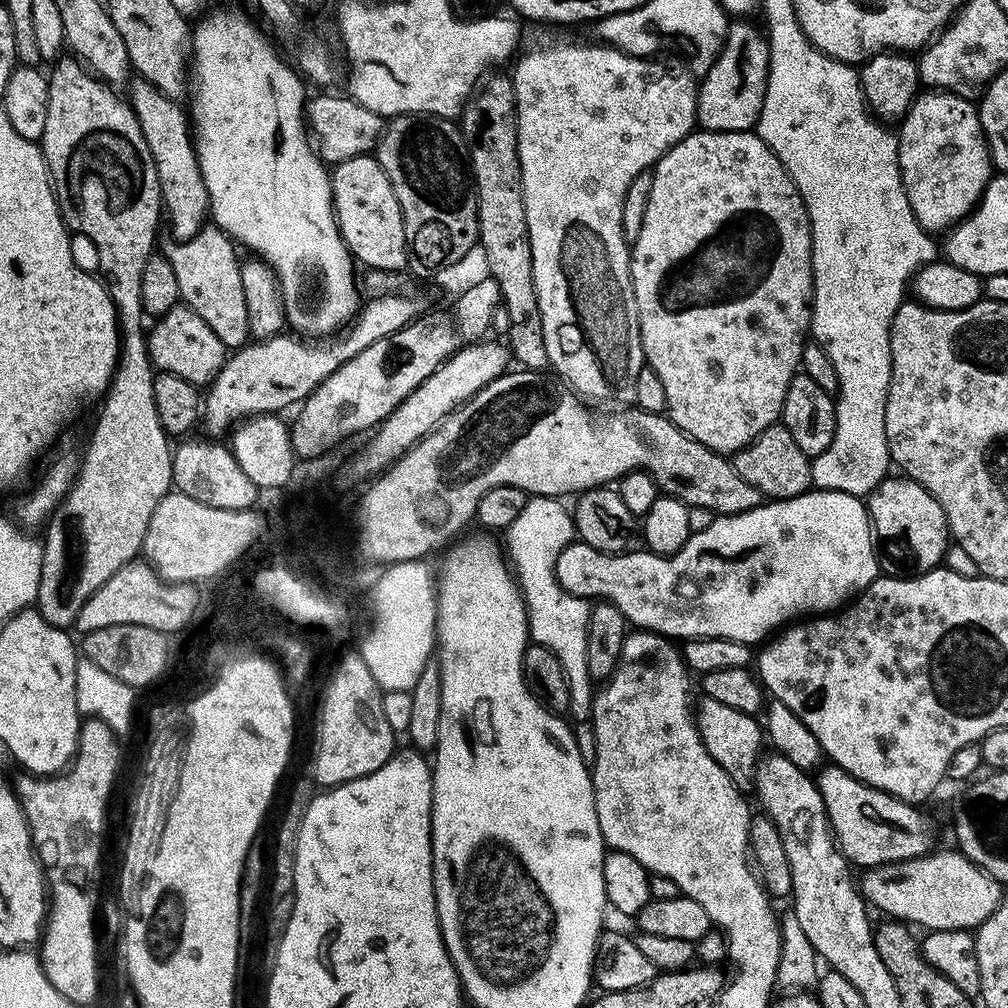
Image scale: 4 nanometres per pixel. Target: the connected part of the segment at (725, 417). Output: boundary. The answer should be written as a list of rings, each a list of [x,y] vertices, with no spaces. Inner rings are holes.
[[[693,130],[685,140],[680,140],[668,149],[668,153],[660,160],[657,160],[652,172],[652,189],[650,190],[650,202],[646,202],[646,218],[642,218],[642,230],[638,234],[636,243],[630,248],[630,263],[632,265],[632,285],[634,286],[634,298],[638,306],[638,322],[640,323],[640,337],[642,338],[642,350],[647,367],[658,374],[658,382],[666,390],[666,415],[676,427],[681,428],[687,436],[693,436],[702,446],[713,448],[721,454],[735,454],[740,449],[747,446],[762,430],[766,430],[771,424],[777,423],[781,419],[784,410],[784,399],[786,390],[790,382],[798,374],[801,367],[801,358],[804,345],[810,336],[810,321],[812,319],[812,289],[814,281],[812,278],[812,224],[808,221],[808,211],[804,205],[804,200],[800,197],[800,191],[796,188],[796,183],[790,178],[790,174],[782,166],[782,162],[762,142],[762,138],[752,130],[747,132],[706,132],[703,130]]]

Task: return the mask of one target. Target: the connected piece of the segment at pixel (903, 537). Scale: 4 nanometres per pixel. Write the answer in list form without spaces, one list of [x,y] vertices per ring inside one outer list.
[[[886,478],[866,500],[868,518],[872,521],[875,535],[884,540],[901,544],[912,555],[912,564],[917,573],[941,567],[944,553],[948,551],[950,533],[948,520],[942,506],[918,482],[907,478]]]

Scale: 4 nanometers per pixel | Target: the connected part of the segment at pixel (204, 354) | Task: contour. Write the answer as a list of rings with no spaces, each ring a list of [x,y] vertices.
[[[181,302],[172,308],[165,316],[159,317],[151,325],[147,333],[148,356],[152,359],[153,369],[178,374],[178,378],[186,378],[186,382],[197,386],[211,385],[219,376],[226,359],[224,343],[198,318],[193,308]]]

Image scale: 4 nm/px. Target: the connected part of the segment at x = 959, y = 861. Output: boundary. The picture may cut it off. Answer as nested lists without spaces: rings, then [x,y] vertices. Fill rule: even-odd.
[[[929,851],[927,856],[916,856],[912,860],[879,864],[876,868],[867,869],[864,877],[858,880],[861,896],[875,911],[877,908],[888,915],[885,917],[908,926],[921,924],[924,930],[933,932],[963,932],[979,928],[1005,899],[1005,889],[999,880],[970,862],[963,852],[936,851]]]

